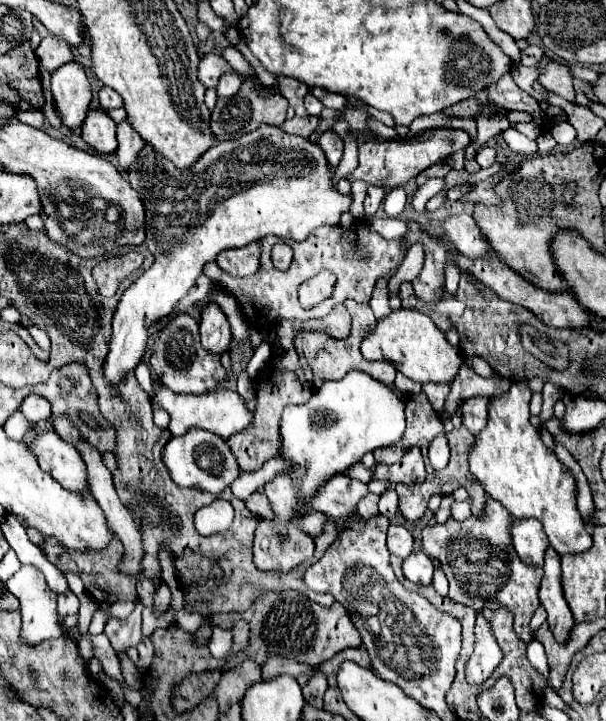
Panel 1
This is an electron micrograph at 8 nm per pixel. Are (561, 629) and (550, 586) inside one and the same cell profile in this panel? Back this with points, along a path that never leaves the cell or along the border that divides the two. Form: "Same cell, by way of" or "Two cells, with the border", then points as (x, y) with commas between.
Same cell, by way of (560, 625)

